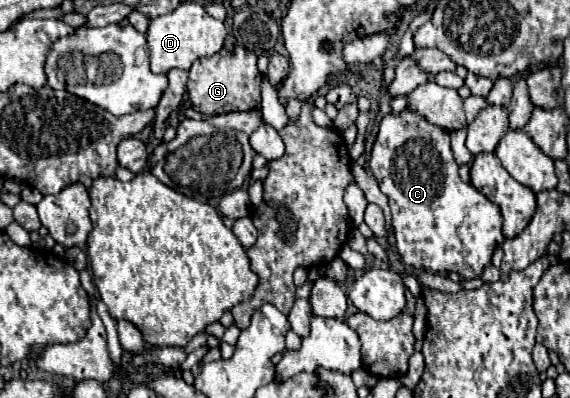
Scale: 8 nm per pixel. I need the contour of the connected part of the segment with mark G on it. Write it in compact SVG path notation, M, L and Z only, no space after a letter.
M222 47L212 57L200 57L192 63L186 83L188 101L192 109L204 115L218 115L230 111L248 111L260 103L262 73L256 67L256 55L244 47Z

